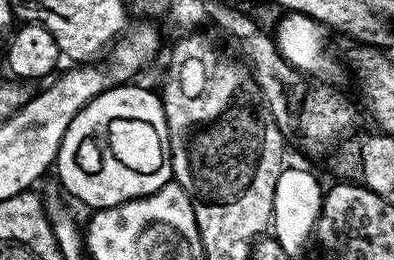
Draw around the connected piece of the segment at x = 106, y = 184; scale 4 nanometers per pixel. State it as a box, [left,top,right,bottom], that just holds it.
[53,86,173,209]

